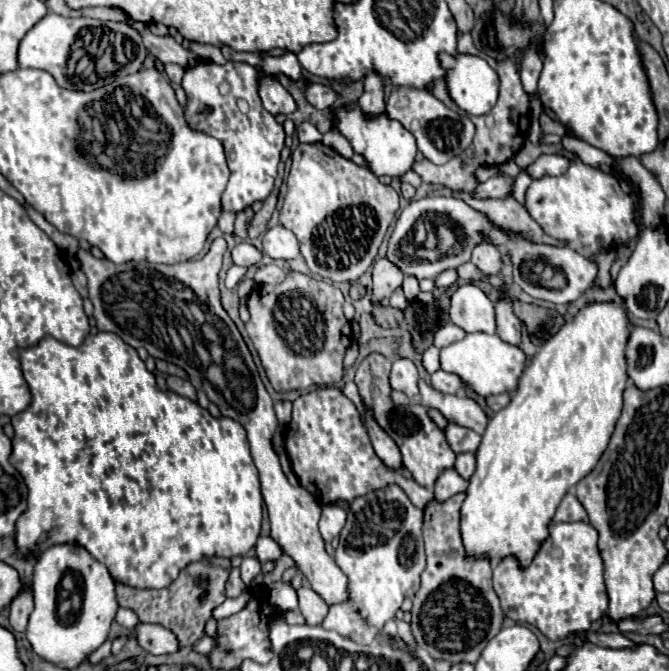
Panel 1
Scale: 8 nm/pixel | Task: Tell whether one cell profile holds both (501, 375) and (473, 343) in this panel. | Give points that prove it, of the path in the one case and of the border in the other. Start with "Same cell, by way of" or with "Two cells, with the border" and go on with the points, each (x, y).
Same cell, by way of (483, 361)

